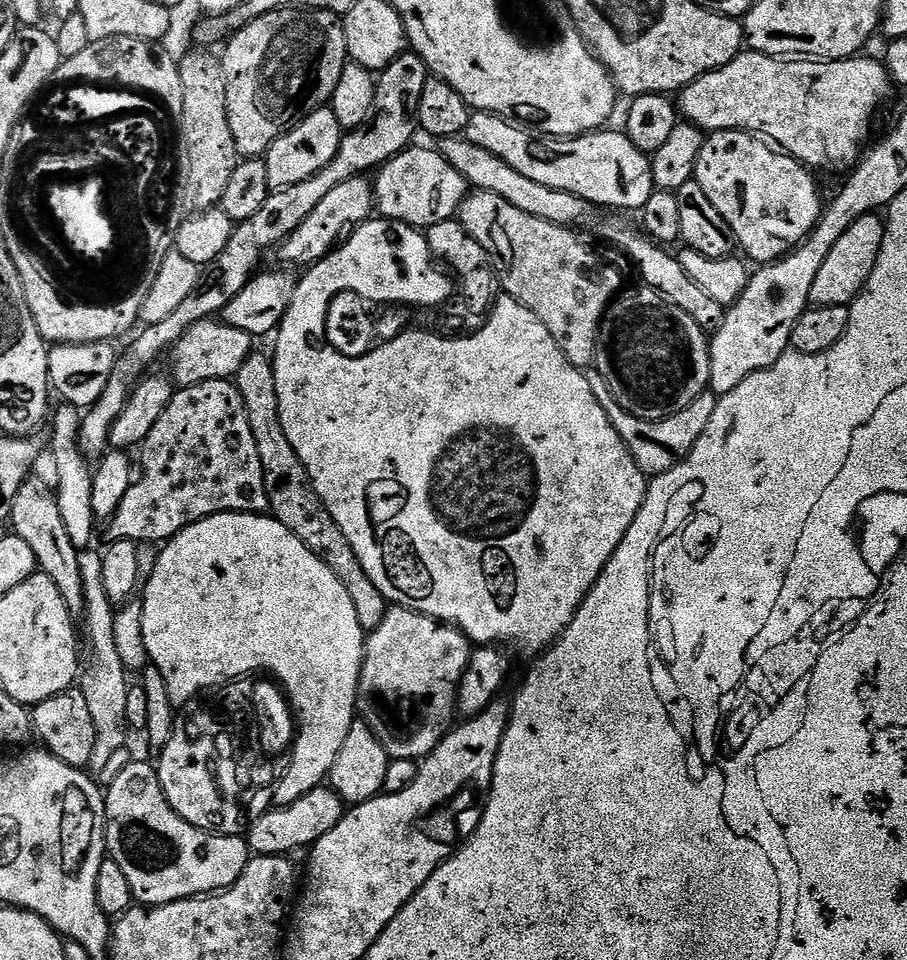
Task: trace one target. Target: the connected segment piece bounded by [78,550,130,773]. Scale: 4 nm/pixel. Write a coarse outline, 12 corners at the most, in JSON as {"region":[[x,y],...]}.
{"region":[[80,554],[88,656],[78,676],[100,772],[128,740],[129,673],[103,555]]}

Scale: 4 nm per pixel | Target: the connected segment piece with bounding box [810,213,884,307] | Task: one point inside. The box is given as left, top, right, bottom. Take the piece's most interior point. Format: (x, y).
(843, 276)

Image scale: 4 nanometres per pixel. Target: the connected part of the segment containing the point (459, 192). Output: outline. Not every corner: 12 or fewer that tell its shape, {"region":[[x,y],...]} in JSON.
{"region":[[435,147],[405,148],[375,173],[374,208],[427,230],[470,185]]}

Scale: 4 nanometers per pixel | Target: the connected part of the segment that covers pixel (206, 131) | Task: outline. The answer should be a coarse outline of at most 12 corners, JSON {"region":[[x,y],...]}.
{"region":[[223,59],[178,60],[178,156],[196,212],[217,207],[241,157]]}

